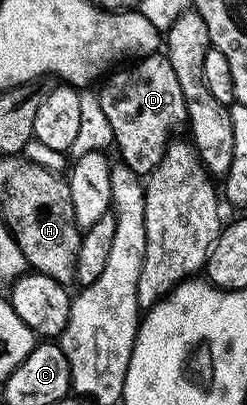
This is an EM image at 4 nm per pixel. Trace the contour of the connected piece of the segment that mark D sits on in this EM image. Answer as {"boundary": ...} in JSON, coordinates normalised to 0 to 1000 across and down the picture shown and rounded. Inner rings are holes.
{"boundary":[[[636,131],[457,173],[417,205],[405,274],[486,360],[482,395],[551,432],[595,437],[656,398],[704,341],[696,311],[761,281],[721,188],[688,163],[676,133]]]}

